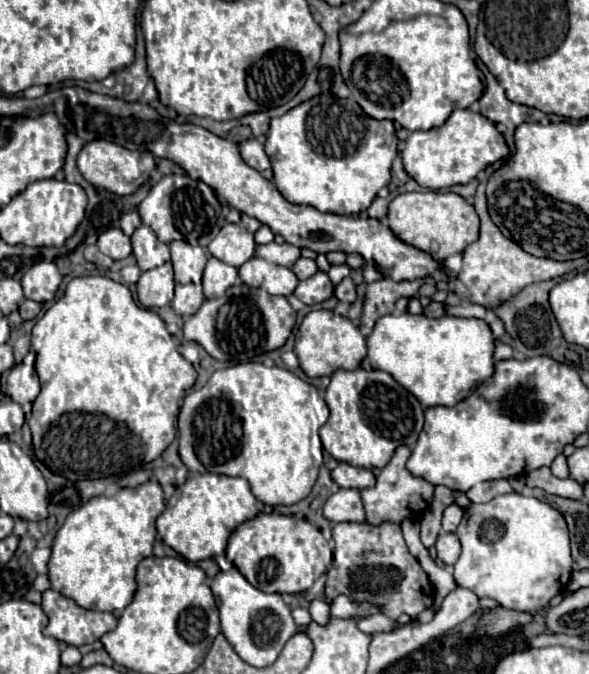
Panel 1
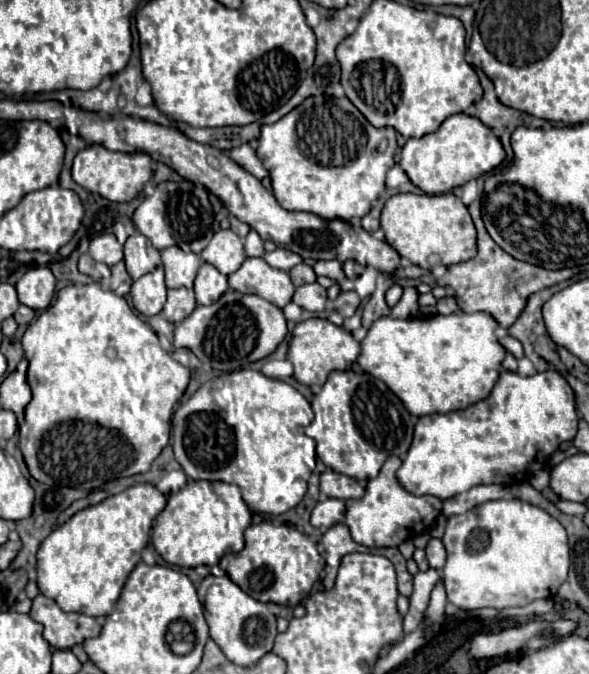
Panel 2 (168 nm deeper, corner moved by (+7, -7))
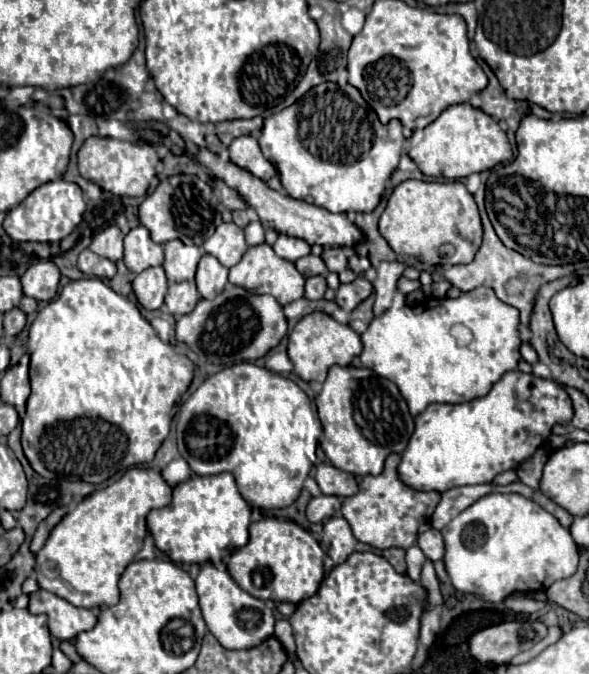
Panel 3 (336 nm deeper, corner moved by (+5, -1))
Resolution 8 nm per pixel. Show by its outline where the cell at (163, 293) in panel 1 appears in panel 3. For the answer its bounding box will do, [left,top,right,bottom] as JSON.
[133,267,167,311]

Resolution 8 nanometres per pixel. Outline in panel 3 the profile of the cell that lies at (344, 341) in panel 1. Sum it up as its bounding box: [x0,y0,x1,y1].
[287,311,363,383]

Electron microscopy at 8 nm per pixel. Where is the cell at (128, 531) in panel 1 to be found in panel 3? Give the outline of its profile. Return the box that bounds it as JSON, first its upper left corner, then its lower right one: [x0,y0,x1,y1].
[35,467,171,607]

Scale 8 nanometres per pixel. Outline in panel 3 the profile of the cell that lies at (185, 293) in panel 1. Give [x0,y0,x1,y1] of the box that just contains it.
[165,281,199,315]

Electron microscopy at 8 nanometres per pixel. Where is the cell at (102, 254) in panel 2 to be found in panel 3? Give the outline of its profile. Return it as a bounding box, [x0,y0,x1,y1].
[89,225,123,261]

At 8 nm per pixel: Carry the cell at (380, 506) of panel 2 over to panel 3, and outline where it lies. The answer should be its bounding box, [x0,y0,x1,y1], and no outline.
[341,453,439,549]

